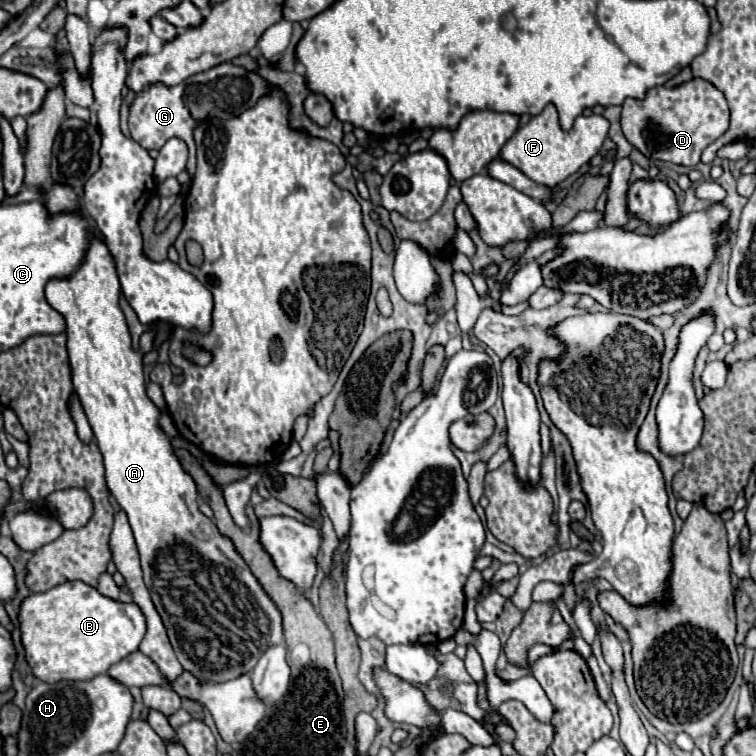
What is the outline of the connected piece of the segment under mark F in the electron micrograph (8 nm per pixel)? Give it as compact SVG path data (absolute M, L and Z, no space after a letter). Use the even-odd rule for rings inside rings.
M548 105L540 115L532 117L526 125L522 125L502 147L500 159L520 169L526 177L536 181L538 185L554 187L562 183L566 177L576 173L582 165L586 165L602 147L608 135L608 121L602 115L580 115L574 121L574 127L564 133L558 125L558 113L554 105Z

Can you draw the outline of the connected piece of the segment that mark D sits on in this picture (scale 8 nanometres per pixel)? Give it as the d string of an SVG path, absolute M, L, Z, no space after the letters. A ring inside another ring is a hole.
M692 79L678 87L654 87L646 99L626 99L622 105L622 131L626 139L650 159L694 167L702 151L724 135L730 123L724 95L704 79Z

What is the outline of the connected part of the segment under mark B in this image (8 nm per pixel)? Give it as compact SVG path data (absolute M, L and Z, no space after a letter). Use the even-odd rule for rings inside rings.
M70 581L44 593L32 593L20 603L18 621L20 621L20 637L22 637L26 661L34 677L38 677L44 683L58 683L62 679L88 681L96 675L102 675L108 671L110 665L118 663L120 659L136 651L146 633L144 617L134 603L124 605L112 601L82 581Z

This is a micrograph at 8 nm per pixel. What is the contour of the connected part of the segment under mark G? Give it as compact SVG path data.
M162 83L158 85L152 85L150 89L142 91L140 95L134 97L134 103L130 107L130 135L136 143L140 143L144 149L160 149L168 139L172 137L178 137L182 141L188 143L188 149L190 149L190 157L188 157L188 163L186 163L186 171L192 179L192 173L194 173L194 127L198 127L198 123L192 119L184 99L182 99L182 93L176 91L176 87L164 87Z

